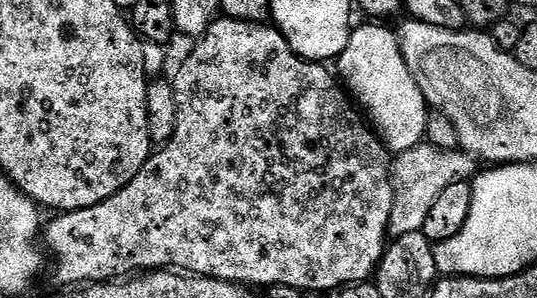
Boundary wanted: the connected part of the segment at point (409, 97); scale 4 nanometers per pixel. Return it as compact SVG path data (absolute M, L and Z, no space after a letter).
M382 23L368 24L372 25L357 26L351 32L348 47L336 59L336 73L357 108L368 115L383 145L397 155L423 144L428 106L420 87L416 87L416 79L412 79L412 71L408 71L408 63L404 63L395 30L385 29Z

